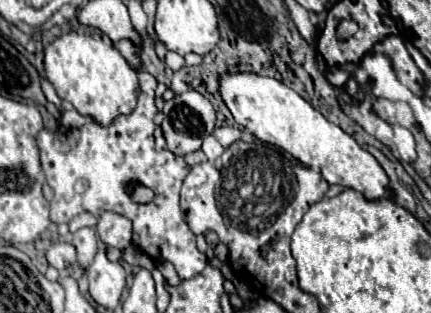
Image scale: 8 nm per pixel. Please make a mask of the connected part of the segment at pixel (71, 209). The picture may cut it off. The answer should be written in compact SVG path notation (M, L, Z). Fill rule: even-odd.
M140 72L138 80L140 80L140 98L138 98L136 110L130 116L116 118L108 128L102 128L96 122L90 122L90 124L84 124L82 128L64 130L64 132L62 132L62 128L58 128L56 132L48 132L44 128L36 136L36 144L40 150L40 164L46 174L46 182L54 190L54 198L50 202L50 220L54 224L70 222L74 216L82 214L84 210L90 212L92 216L100 216L106 210L118 212L134 224L134 236L138 240L138 248L142 248L150 258L156 258L156 262L160 262L160 260L172 262L178 276L182 280L188 280L188 278L198 276L198 272L202 272L202 268L206 268L206 264L208 264L206 254L202 254L196 248L196 236L190 232L188 224L184 222L182 210L178 206L180 188L182 188L184 178L190 172L190 166L186 164L186 160L182 156L176 156L168 150L154 150L154 120L152 118L158 112L156 102L154 102L154 98L156 98L154 90L156 90L158 82L154 76L150 76L146 72ZM138 186L150 188L154 192L154 200L150 200L146 204L134 200L134 190Z

